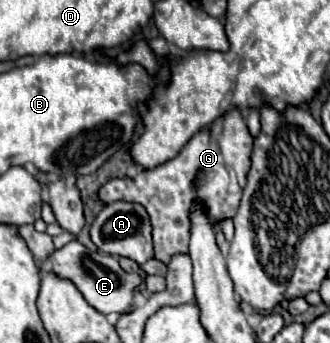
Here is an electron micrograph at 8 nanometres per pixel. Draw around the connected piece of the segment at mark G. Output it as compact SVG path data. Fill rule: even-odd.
M230 109L226 115L220 115L214 119L214 123L198 133L192 135L192 139L184 145L184 149L170 161L154 167L154 169L144 169L134 177L124 177L124 179L112 179L102 185L100 189L100 199L104 203L112 201L138 201L146 207L152 227L154 227L154 257L168 263L172 255L176 253L188 253L188 237L190 237L190 223L188 223L188 207L192 199L202 199L208 207L208 217L216 225L220 219L234 217L238 211L238 203L242 197L242 189L246 185L246 173L250 169L250 151L252 151L252 135L246 127L246 121L240 113L240 109Z

